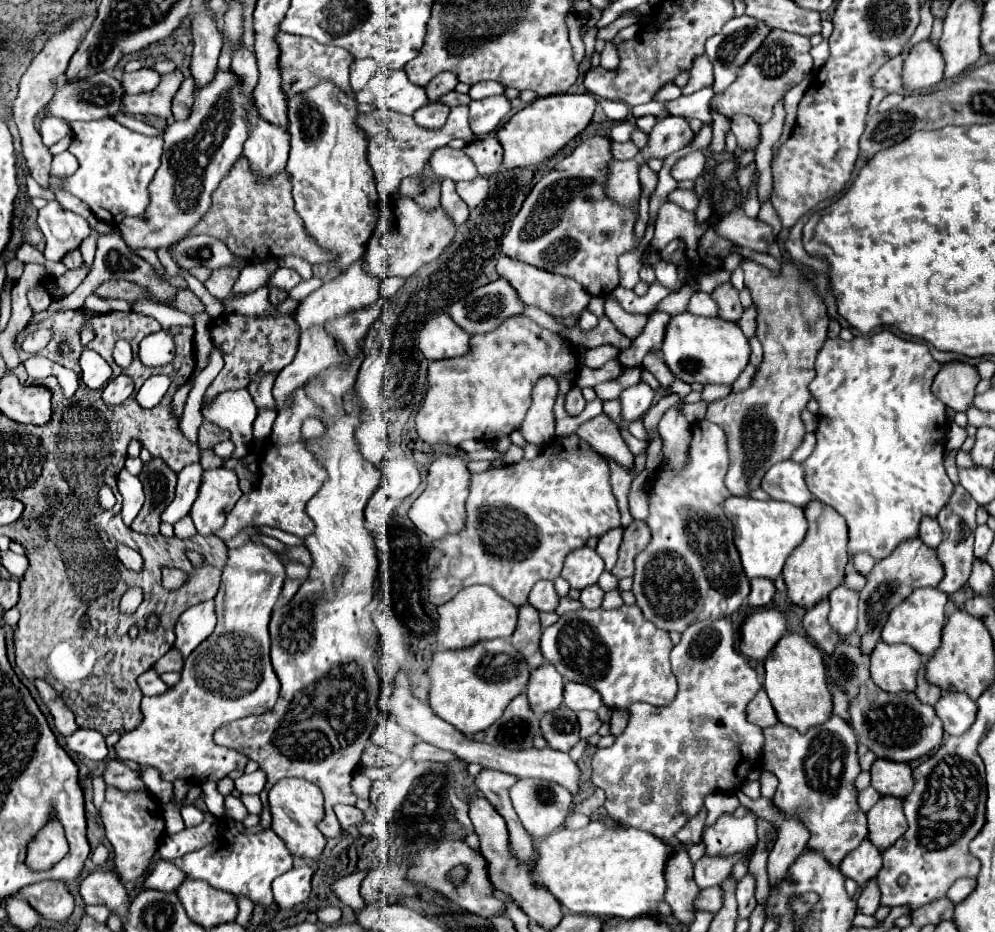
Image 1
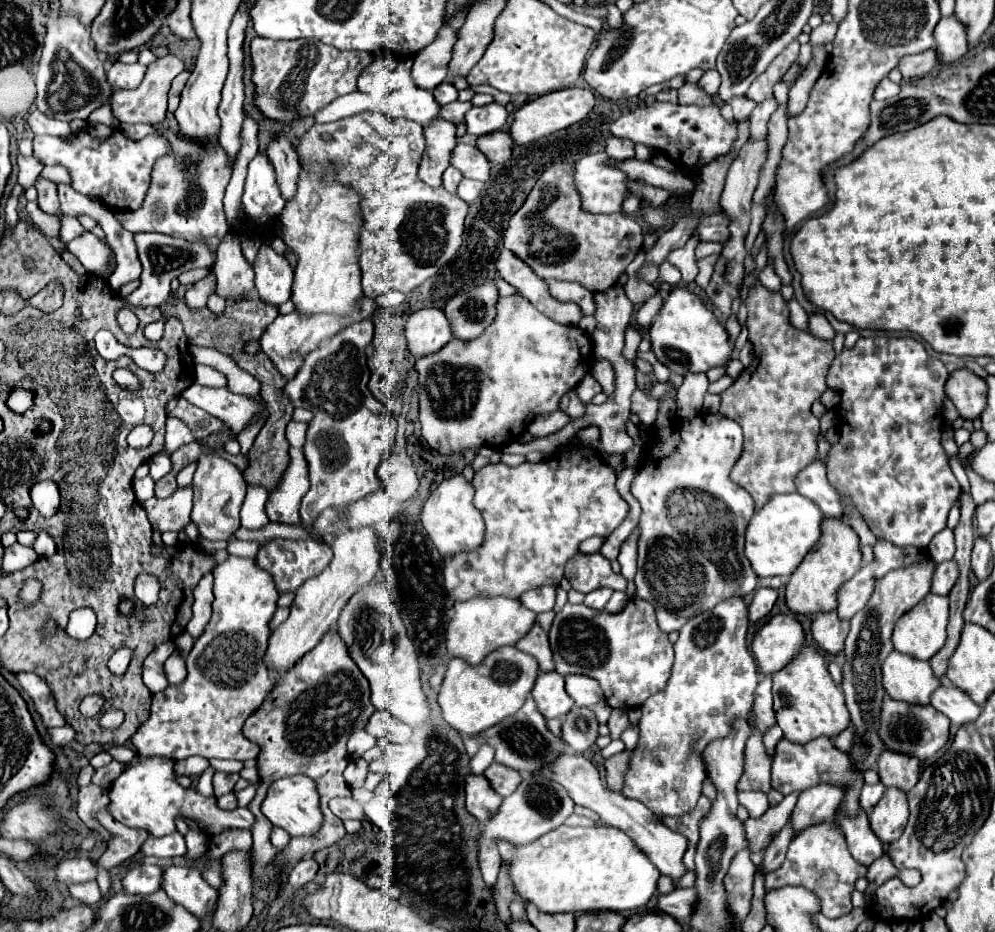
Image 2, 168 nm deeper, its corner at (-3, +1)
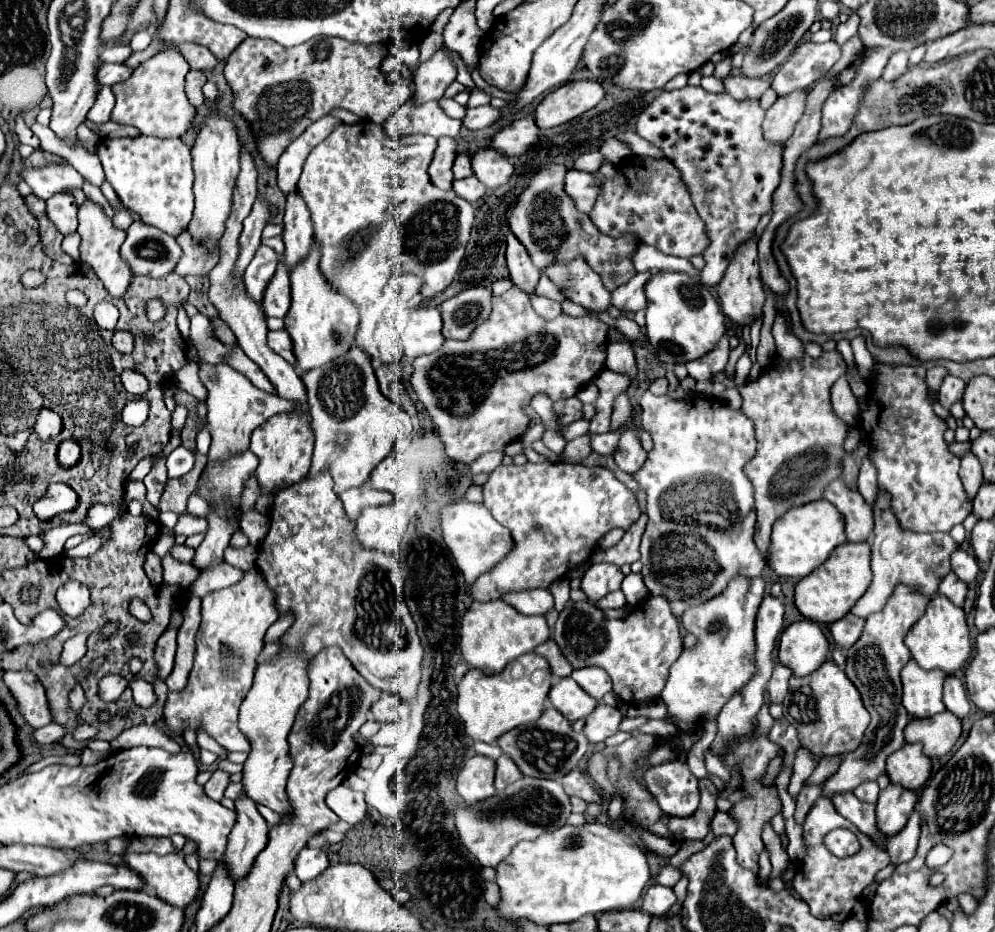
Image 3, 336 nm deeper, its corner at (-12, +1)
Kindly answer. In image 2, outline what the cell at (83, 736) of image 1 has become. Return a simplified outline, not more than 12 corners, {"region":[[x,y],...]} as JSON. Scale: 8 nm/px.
{"region":[[71,726],[49,728],[49,740],[63,746],[75,740]]}

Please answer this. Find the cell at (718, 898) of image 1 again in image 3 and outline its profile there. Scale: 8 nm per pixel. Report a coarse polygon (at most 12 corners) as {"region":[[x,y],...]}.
{"region":[[650,886],[642,908],[664,916],[676,904],[676,894],[666,886]]}

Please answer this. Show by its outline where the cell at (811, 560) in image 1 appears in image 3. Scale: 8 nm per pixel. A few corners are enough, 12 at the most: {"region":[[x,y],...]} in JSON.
{"region":[[844,542],[796,584],[808,620],[836,622],[866,592],[868,542]]}

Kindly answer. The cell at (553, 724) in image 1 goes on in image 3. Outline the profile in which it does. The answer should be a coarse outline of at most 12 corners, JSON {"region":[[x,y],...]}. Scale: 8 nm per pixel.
{"region":[[600,702],[586,718],[584,734],[600,744],[616,734],[622,714]]}

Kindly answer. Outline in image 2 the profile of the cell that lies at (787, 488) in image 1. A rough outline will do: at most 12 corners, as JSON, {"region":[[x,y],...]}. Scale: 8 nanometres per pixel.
{"region":[[819,460],[799,472],[797,492],[827,518],[843,516],[841,496],[831,488]]}

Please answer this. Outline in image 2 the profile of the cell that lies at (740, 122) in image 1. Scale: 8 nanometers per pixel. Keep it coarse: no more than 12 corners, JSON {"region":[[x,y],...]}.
{"region":[[735,96],[731,100],[733,116],[741,122],[749,118],[755,108],[747,96]]}

